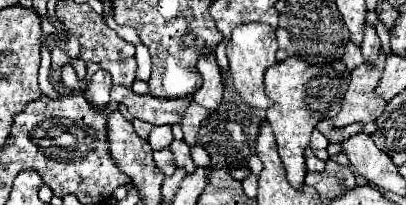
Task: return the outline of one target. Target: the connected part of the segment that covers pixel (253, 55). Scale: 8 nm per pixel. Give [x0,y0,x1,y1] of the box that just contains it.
[227,22,277,110]

